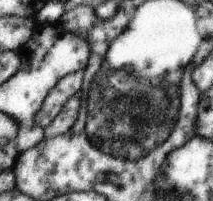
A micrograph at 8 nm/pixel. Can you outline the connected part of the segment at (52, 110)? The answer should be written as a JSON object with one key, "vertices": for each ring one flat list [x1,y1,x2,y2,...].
{"vertices":[[80,69,61,78,44,99,40,110,34,115,34,122,45,129,58,116,68,99,80,92,83,76,84,71]]}

